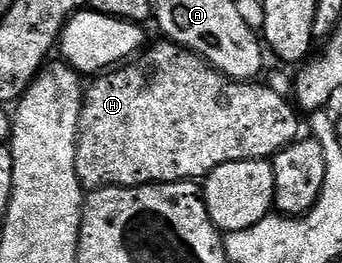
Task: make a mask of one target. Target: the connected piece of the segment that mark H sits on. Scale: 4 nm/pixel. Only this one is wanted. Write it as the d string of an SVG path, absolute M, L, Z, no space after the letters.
M160 40L152 46L146 45L132 60L94 77L88 83L81 104L81 119L77 125L77 151L75 152L75 168L85 188L104 188L107 186L152 186L159 182L183 182L186 180L204 180L210 172L223 164L246 162L247 160L269 160L292 142L298 141L303 130L303 122L297 119L298 111L294 103L286 95L273 90L272 85L260 86L260 81L239 82L221 74L198 54L178 46L173 41Z

